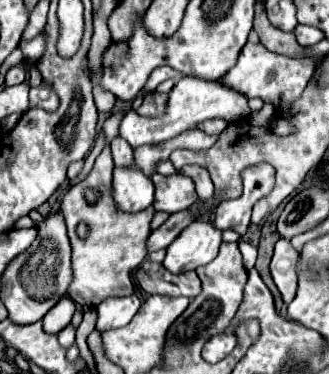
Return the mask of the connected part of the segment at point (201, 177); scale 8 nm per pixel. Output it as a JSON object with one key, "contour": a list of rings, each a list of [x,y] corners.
{"contour":[[[186,165],[180,169],[182,175],[190,177],[196,185],[196,193],[200,197],[200,201],[206,201],[214,195],[214,185],[212,185],[212,179],[208,175],[208,171],[204,167],[198,167],[198,165]]]}

